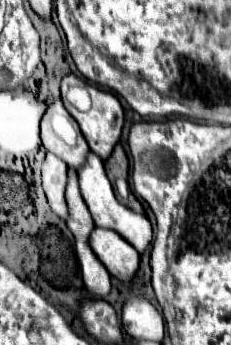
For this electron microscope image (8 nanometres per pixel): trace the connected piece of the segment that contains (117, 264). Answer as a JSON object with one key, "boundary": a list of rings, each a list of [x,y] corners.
{"boundary":[[[94,227],[90,233],[90,249],[116,279],[130,281],[134,277],[140,255],[124,237],[116,235],[116,231]]]}

